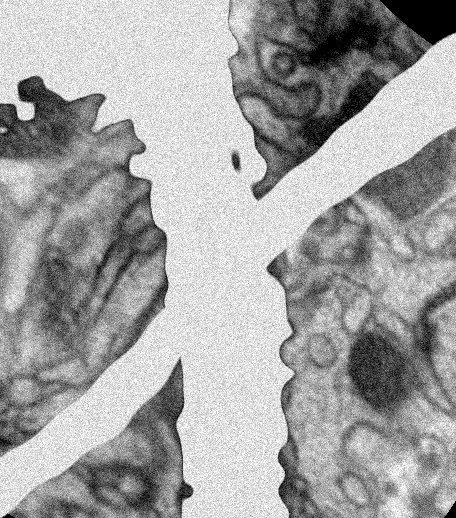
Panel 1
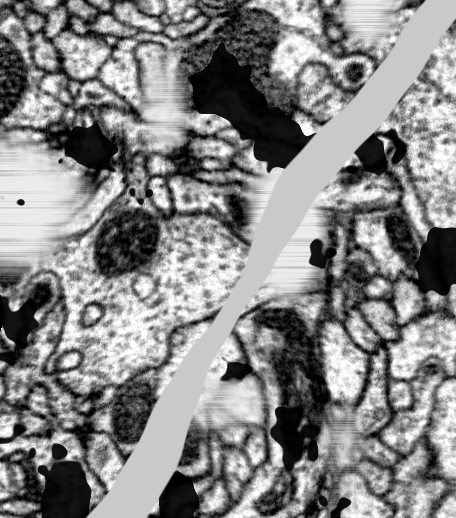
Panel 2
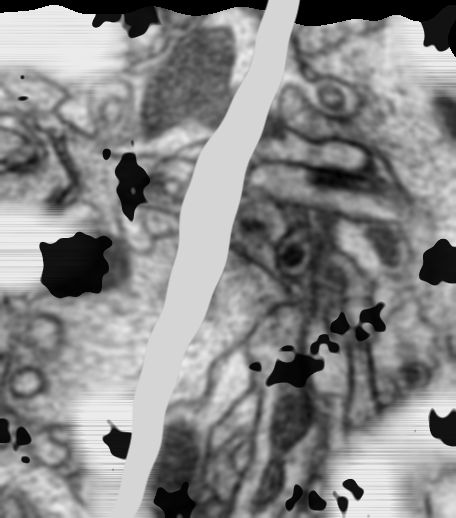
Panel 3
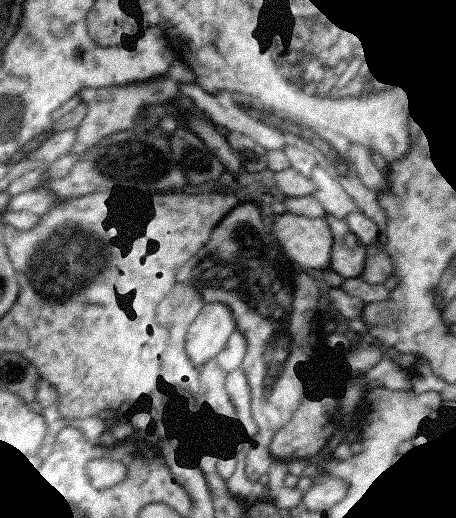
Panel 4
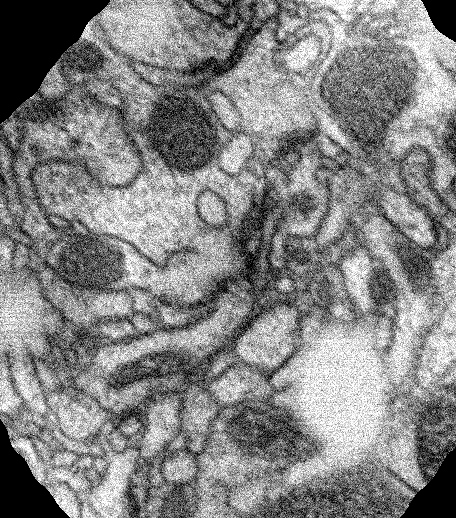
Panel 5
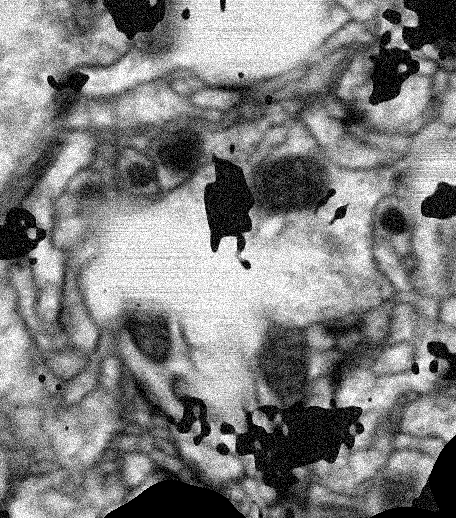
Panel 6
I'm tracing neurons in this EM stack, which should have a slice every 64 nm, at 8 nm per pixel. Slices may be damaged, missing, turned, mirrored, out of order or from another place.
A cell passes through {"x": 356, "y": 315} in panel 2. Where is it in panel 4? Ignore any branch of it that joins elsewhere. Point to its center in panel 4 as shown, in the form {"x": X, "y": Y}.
{"x": 309, "y": 206}

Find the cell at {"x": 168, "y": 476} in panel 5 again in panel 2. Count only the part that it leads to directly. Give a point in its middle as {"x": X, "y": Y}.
{"x": 380, "y": 480}

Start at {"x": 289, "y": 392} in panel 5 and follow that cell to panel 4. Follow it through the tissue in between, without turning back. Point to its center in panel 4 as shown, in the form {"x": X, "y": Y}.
{"x": 365, "y": 228}

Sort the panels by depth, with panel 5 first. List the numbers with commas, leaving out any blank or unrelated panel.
5, 1, 3, 2, 6, 4

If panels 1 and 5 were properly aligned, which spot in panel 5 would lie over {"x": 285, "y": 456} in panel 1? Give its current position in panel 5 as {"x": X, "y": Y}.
{"x": 113, "y": 248}

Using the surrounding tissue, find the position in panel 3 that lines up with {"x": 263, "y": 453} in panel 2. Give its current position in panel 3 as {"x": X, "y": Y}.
{"x": 251, "y": 455}

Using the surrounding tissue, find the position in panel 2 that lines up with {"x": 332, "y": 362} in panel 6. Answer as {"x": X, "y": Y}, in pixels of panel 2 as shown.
{"x": 93, "y": 423}

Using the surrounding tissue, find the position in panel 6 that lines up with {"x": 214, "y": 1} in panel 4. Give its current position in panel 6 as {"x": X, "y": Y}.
{"x": 4, "y": 80}

